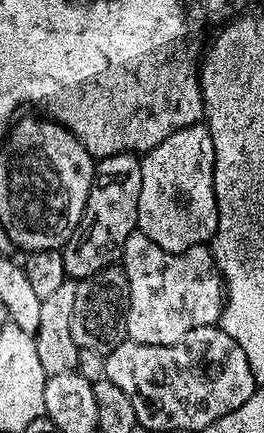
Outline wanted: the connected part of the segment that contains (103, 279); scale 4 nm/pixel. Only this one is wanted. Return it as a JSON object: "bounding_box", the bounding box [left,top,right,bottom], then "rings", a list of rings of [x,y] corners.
{"bounding_box":[70,266,129,354],"rings":[[[121,266],[105,268],[77,281],[76,302],[72,305],[70,325],[72,326],[72,338],[78,349],[83,353],[105,354],[111,352],[116,346],[120,346],[122,341],[127,339],[126,319],[129,305],[128,278]]]}

